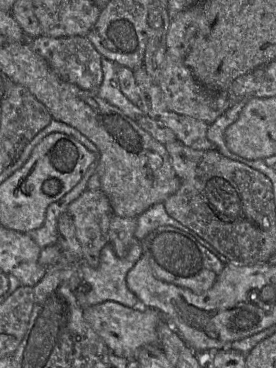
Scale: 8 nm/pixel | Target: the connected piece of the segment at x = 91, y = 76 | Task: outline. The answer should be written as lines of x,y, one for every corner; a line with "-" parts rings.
41,34
27,38
32,50
43,57
53,71
64,81
77,85
81,89
98,92
103,81
102,55
84,36
53,38

